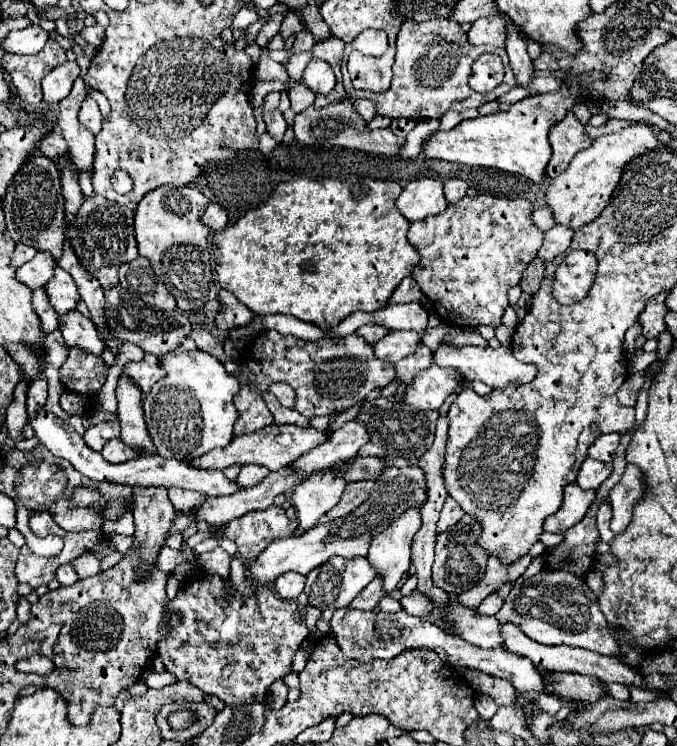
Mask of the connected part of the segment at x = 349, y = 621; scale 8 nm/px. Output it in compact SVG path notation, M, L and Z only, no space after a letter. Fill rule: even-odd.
M345 608L345 610L337 610L333 614L331 626L333 626L331 628L333 636L335 636L337 644L341 646L341 650L345 652L345 656L359 660L359 662L369 662L369 660L375 660L375 658L389 660L389 658L393 658L393 656L397 656L397 654L401 654L403 650L409 650L409 648L419 648L419 650L431 648L441 656L441 660L447 666L475 668L475 670L481 670L485 674L509 678L513 682L513 686L517 686L517 690L553 696L563 706L567 706L571 712L581 712L585 708L585 704L579 702L579 700L569 700L569 698L563 698L563 696L557 696L555 692L551 692L547 688L547 680L537 672L537 668L533 666L533 662L529 662L529 658L509 654L503 648L485 650L485 648L473 646L473 644L469 644L469 642L465 642L457 636L447 634L445 630L441 630L439 626L435 626L431 622L421 622L421 618L413 618L413 616L405 614L405 610L401 610L397 614L387 614L387 612L365 612L365 610Z

